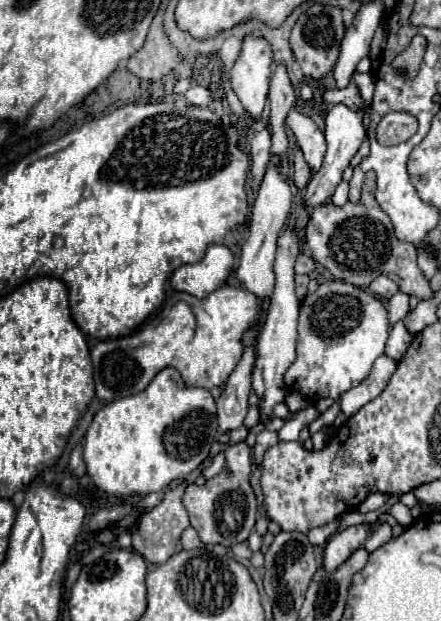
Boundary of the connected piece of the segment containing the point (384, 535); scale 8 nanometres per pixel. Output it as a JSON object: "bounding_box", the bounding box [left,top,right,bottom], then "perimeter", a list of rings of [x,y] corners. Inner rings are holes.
{"bounding_box":[365,523,391,553],"perimeter":[[[385,523],[385,525],[381,525],[381,527],[377,529],[377,533],[365,543],[365,549],[371,553],[371,551],[379,549],[381,545],[385,545],[389,539],[391,539],[391,527]]]}

